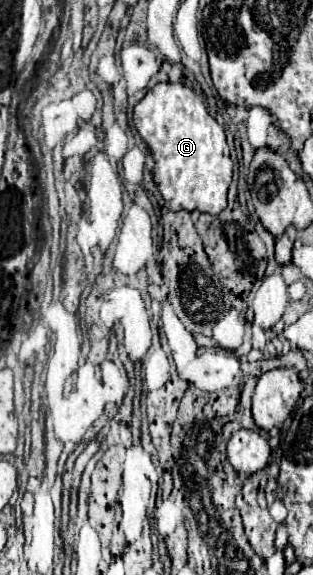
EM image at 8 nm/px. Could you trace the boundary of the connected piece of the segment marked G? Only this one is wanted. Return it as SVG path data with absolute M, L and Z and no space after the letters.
M157 83L133 109L133 123L155 159L153 179L171 211L201 211L219 215L227 207L233 163L223 127L207 113L191 87Z

